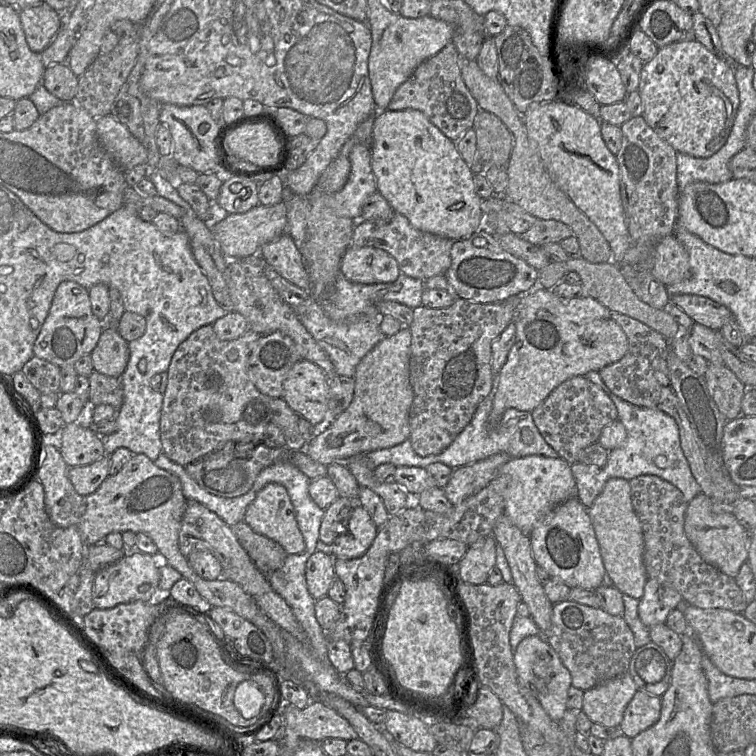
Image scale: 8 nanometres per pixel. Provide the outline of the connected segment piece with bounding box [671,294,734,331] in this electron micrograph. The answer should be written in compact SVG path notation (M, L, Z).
M678 294L671 301L681 308L694 322L714 331L720 331L734 315L726 306L704 296Z

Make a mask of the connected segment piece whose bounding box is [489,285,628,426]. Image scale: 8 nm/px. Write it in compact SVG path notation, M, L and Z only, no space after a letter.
M535 285L526 292L519 294L525 294L521 296L521 303L514 312L514 319L512 322L516 325L516 337L515 343L512 346L506 363L501 368L498 376L499 382L496 390L496 394L493 399L492 409L489 415L489 424L491 426L499 426L504 412L509 408L515 408L520 411L532 412L537 406L539 406L548 395L561 383L574 376L585 376L590 371L600 371L604 367L619 361L628 351L628 339L622 328L612 319L611 311L605 307L602 303L592 297L562 299L556 296L552 291Z

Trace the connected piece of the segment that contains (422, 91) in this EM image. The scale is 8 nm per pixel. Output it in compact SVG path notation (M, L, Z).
M452 43L447 44L438 54L420 64L413 74L396 90L386 110L399 111L415 109L423 112L446 137L457 143L461 136L472 129L479 113L479 106L461 76L461 56Z

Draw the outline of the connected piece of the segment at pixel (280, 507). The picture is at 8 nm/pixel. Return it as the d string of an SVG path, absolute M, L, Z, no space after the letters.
M269 483L256 494L246 509L244 521L254 532L281 545L287 554L305 551L294 507L286 488L280 484Z

